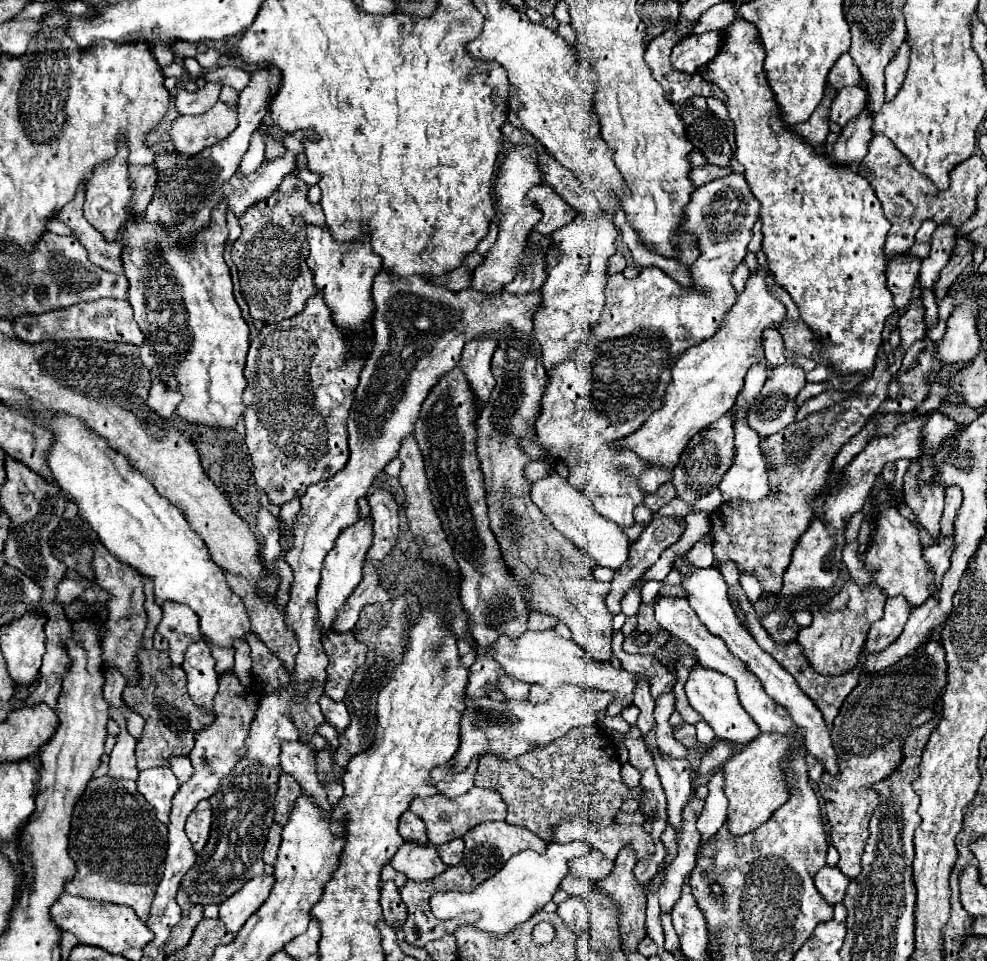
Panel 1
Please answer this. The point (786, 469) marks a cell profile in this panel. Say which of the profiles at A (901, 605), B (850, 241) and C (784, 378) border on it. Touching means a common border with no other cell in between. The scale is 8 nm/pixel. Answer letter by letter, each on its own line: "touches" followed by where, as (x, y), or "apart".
A: apart
B: touches (872, 371)
C: touches (778, 431)

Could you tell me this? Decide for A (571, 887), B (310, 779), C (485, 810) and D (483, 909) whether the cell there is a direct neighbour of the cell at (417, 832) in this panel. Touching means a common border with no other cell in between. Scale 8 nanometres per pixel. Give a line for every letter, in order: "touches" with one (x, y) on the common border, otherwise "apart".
A: apart
B: apart
C: touches (422, 820)
D: apart

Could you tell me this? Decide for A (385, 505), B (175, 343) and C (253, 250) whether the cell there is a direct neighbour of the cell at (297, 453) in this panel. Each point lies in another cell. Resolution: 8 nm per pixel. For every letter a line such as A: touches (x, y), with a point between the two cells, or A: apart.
A: apart
B: touches (245, 379)
C: touches (296, 313)

